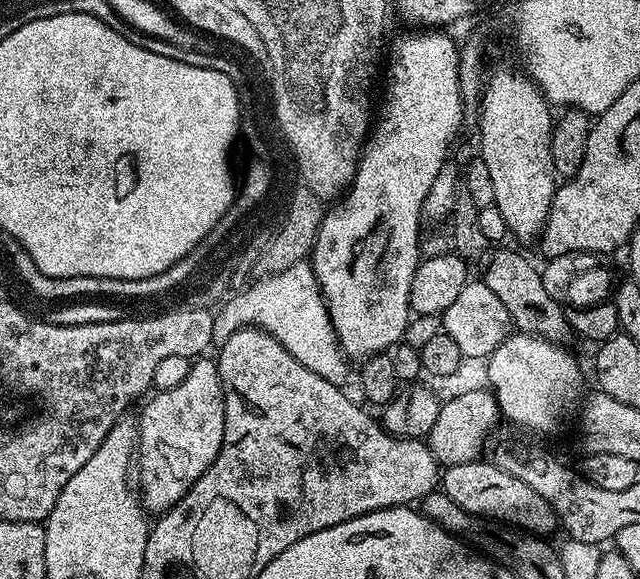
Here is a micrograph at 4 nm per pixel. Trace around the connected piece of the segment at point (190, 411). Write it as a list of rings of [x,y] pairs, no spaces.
[[[196,358],[192,360],[192,369],[190,374],[186,374],[178,386],[174,386],[174,390],[166,390],[165,392],[156,392],[153,400],[144,408],[144,413],[138,416],[138,451],[134,461],[135,467],[140,468],[140,484],[142,489],[142,503],[149,513],[159,514],[165,512],[166,509],[172,508],[178,503],[186,493],[190,490],[190,486],[194,486],[194,482],[198,478],[202,478],[202,474],[206,474],[206,470],[214,462],[214,458],[218,458],[218,450],[224,441],[224,391],[220,385],[220,371],[216,369],[216,361],[212,358]]]

